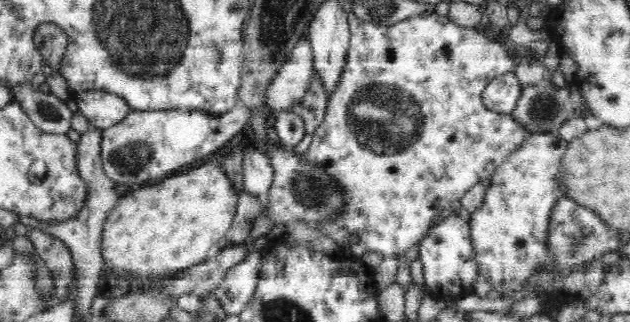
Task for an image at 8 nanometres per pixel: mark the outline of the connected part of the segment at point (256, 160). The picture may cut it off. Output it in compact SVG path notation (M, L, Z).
M250 143L244 152L243 185L244 191L263 200L271 187L274 172L265 153Z

